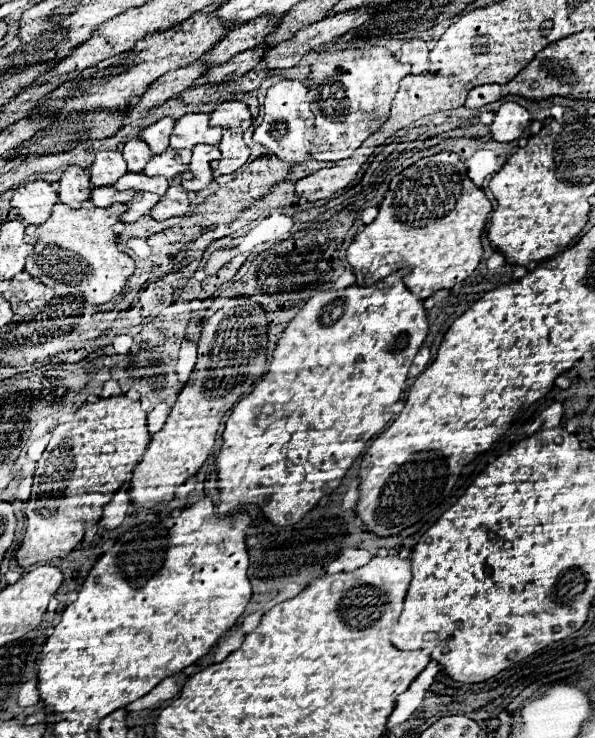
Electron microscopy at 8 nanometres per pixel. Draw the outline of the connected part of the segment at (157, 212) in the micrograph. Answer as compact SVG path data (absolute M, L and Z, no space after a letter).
M173 182L169 186L169 190L165 192L165 196L157 202L157 206L151 210L151 216L157 222L169 220L173 216L183 216L189 212L189 198L187 198L187 190L181 186L181 182Z

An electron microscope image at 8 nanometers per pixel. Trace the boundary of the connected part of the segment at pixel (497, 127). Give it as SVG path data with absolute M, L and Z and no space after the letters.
M503 102L501 108L495 112L495 120L491 124L491 136L497 142L517 140L529 126L529 122L531 116L523 106L519 106L517 102Z

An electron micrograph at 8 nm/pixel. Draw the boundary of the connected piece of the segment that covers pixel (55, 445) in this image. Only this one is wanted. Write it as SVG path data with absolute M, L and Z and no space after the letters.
M121 394L83 404L69 422L53 428L43 456L35 462L33 490L31 498L25 502L25 508L63 508L71 512L77 512L77 508L103 508L111 500L113 492L129 480L129 474L143 456L149 440L151 436L147 430L147 412L141 410L137 400L129 400L125 394Z

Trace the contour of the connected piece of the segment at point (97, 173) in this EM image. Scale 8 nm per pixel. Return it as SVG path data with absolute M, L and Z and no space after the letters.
M97 152L89 172L91 172L91 184L95 188L113 186L127 172L127 162L123 160L121 152Z

